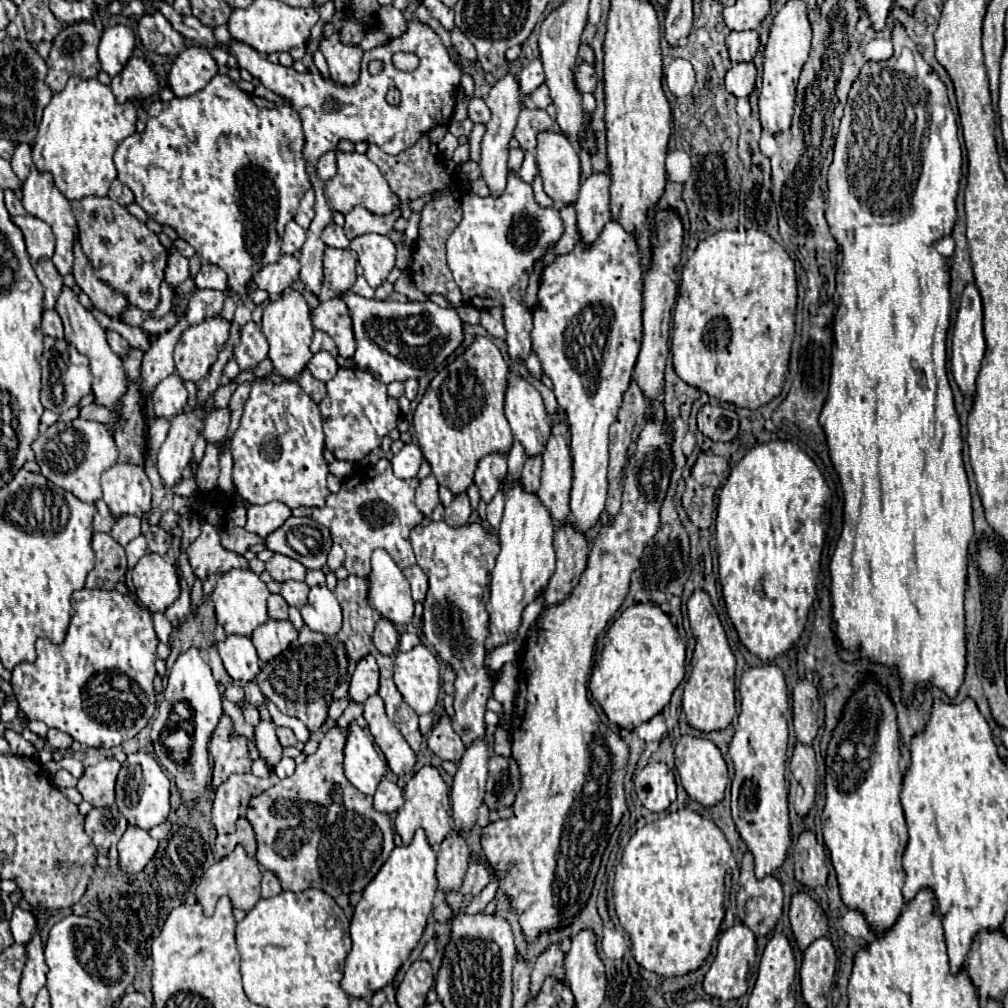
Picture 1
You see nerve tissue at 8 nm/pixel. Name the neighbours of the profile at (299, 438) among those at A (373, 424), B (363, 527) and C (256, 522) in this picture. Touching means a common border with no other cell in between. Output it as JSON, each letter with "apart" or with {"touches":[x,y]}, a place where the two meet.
{"A":{"touches":[321,425]},"B":{"touches":[324,503]},"C":{"touches":[270,501]}}

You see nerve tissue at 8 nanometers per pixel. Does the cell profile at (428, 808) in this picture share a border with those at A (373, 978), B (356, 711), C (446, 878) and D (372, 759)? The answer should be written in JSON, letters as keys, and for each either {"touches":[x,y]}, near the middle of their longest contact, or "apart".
{"A":{"touches":[426,836]},"B":"apart","C":{"touches":[444,838]},"D":"apart"}

